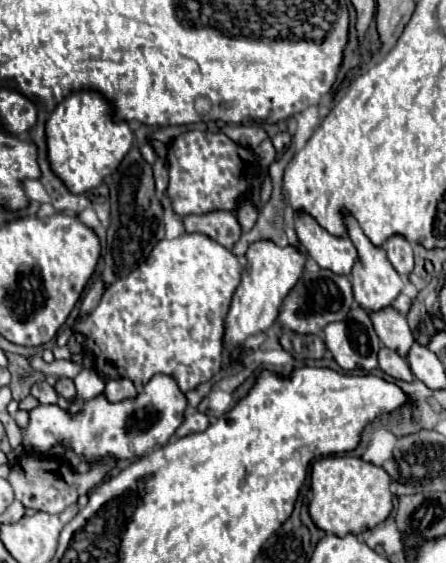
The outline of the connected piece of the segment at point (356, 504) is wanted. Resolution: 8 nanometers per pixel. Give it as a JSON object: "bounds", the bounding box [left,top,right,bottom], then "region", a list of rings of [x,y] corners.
{"bounds":[309,456,393,538],"region":[[[327,456],[311,466],[311,492],[309,516],[317,528],[339,538],[347,534],[361,534],[381,524],[393,504],[389,492],[389,474],[357,456]]]}

